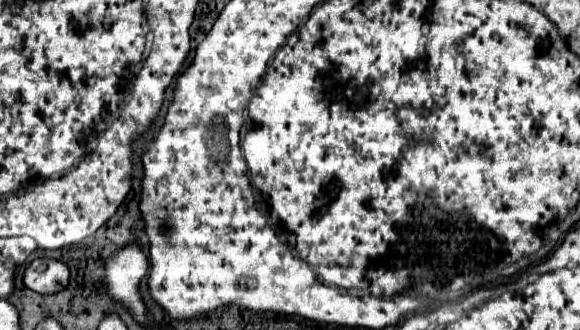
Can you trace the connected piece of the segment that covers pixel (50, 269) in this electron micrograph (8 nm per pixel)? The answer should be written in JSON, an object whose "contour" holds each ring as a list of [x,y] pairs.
{"contour":[[[33,259],[25,269],[23,283],[41,295],[59,293],[69,285],[69,269],[55,259]]]}

